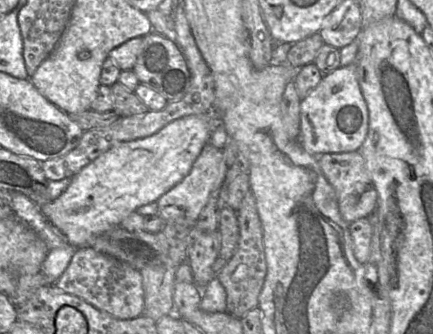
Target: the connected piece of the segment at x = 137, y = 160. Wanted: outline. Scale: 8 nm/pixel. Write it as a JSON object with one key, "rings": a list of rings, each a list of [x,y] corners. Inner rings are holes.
{"rings":[[[190,115],[174,120],[157,133],[120,142],[75,174],[65,191],[43,204],[41,211],[75,248],[88,247],[92,240],[121,222],[137,208],[156,202],[191,170],[211,136],[210,120]]]}

